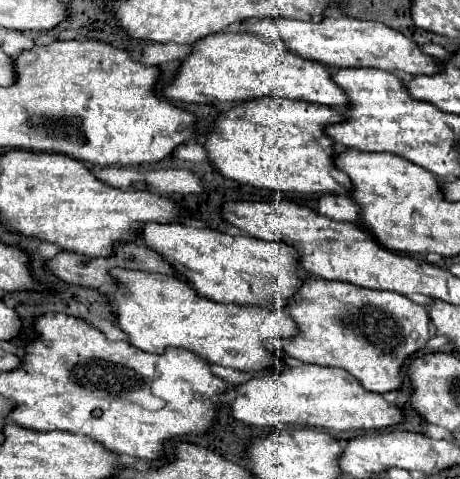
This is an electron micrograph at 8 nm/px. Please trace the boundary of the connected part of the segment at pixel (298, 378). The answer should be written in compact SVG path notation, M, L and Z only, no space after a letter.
M302 365L286 367L276 375L262 375L250 379L236 389L236 401L230 403L234 419L256 427L318 427L332 431L382 431L404 421L404 413L394 403L388 403L382 395L366 391L358 379L350 373L320 367Z

